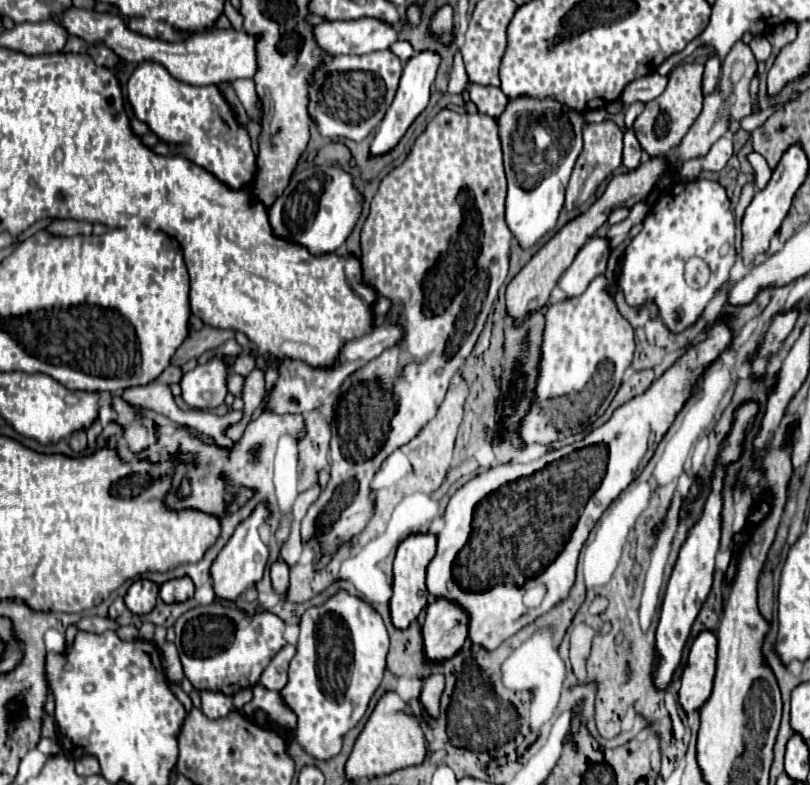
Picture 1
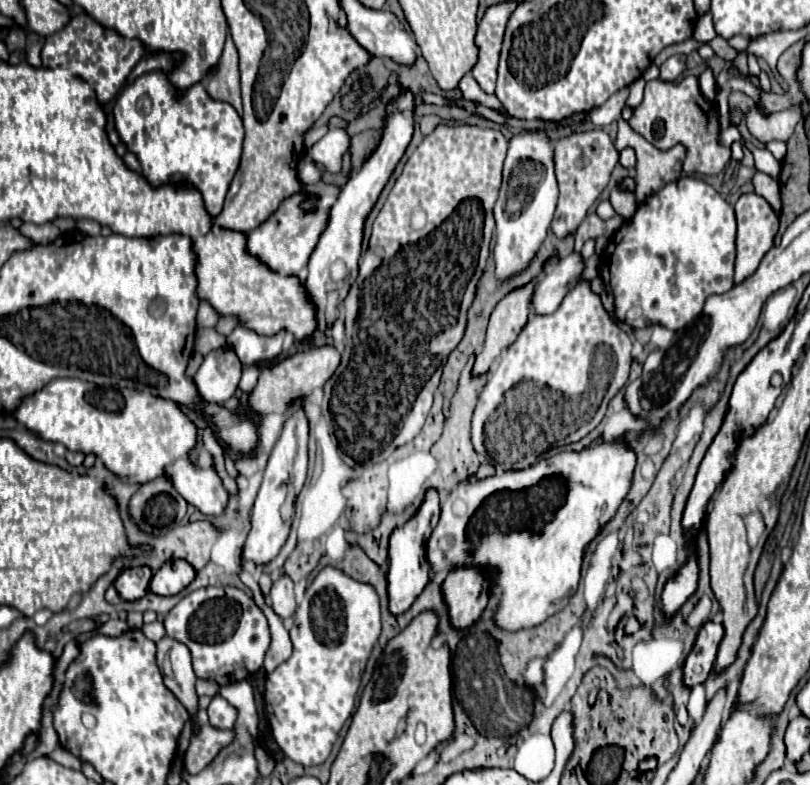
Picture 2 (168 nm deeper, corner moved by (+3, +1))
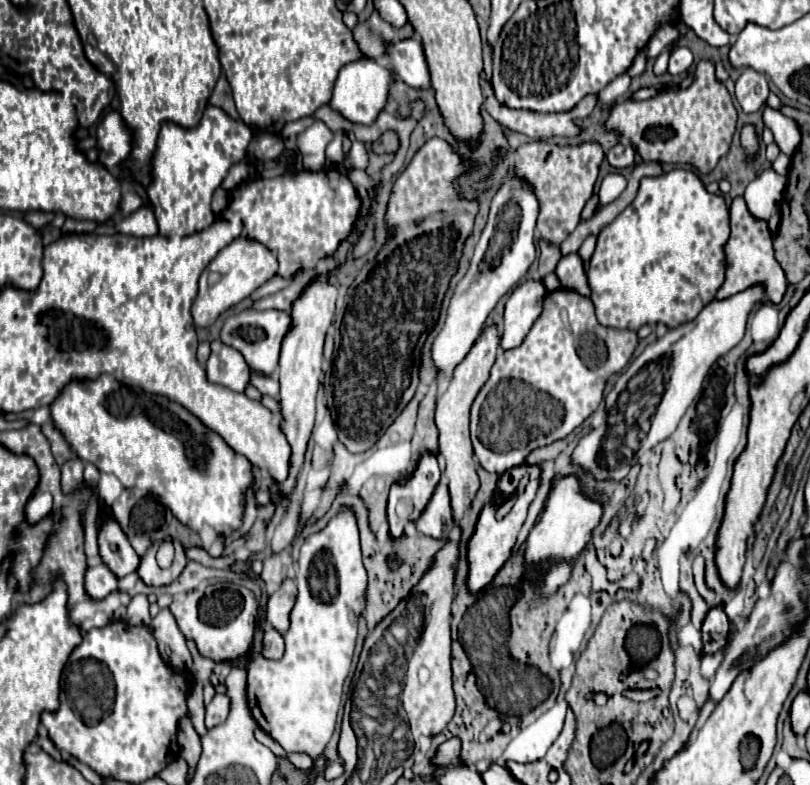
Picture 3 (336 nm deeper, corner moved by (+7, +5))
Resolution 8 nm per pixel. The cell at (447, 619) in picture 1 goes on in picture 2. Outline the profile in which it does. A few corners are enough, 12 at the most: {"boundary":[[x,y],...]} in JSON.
{"boundary":[[478,569],[448,573],[442,597],[456,631],[476,623],[488,603]]}

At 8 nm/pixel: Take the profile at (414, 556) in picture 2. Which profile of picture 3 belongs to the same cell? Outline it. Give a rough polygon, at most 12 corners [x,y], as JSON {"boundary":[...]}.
{"boundary":[[432,453],[390,487],[390,535],[400,537],[430,501],[440,479]]}

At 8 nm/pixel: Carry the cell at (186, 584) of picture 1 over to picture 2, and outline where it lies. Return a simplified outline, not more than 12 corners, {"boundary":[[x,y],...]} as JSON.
{"boundary":[[186,561],[162,565],[150,591],[178,595],[196,577]]}

